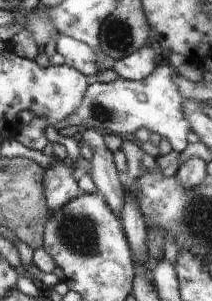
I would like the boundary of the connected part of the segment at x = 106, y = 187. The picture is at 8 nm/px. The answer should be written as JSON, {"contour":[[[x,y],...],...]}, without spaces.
{"contour":[[[87,129],[78,138],[87,142],[87,145],[93,149],[89,174],[99,193],[106,199],[107,205],[111,205],[111,209],[115,209],[115,215],[119,217],[125,193],[123,193],[123,182],[119,180],[113,162],[114,153],[107,149],[101,132]]]}

